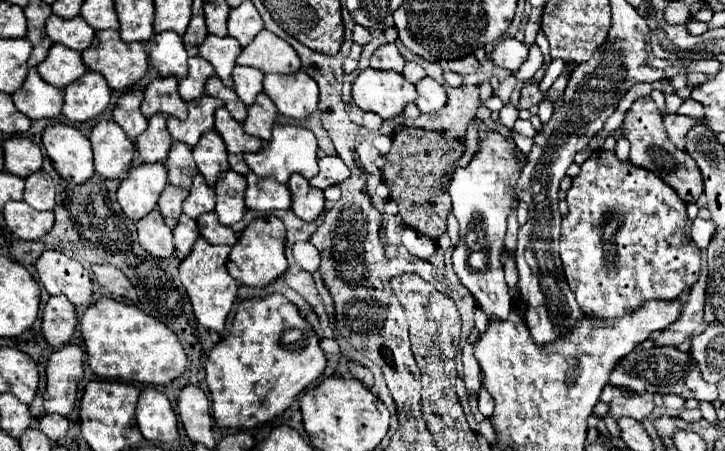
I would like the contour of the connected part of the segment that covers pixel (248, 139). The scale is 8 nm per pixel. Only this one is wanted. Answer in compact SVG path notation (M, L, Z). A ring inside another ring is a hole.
M225 107L215 111L215 129L219 131L219 135L223 137L223 141L227 145L231 169L241 173L241 175L249 173L251 169L245 165L243 153L249 153L249 151L257 153L257 151L261 151L263 149L263 141L257 139L257 137L247 135L243 131L243 125L237 123Z

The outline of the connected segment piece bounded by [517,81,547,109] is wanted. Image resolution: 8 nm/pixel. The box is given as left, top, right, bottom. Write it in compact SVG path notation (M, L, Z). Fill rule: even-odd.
M531 81L521 89L521 101L517 105L517 109L529 109L533 105L539 105L547 95L545 93L539 93L539 87L533 85Z

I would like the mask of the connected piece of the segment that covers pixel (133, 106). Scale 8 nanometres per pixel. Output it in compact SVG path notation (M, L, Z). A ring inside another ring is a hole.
M131 89L123 93L113 109L113 121L131 137L139 137L147 129L147 119L141 115L139 105L141 105L143 91L141 89Z

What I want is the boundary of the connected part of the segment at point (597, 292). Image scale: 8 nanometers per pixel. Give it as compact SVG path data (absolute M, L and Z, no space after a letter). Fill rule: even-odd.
M593 151L581 165L581 173L573 177L573 183L565 197L569 211L561 221L561 261L565 279L577 297L583 313L589 317L621 317L629 315L651 299L677 301L697 283L701 251L689 237L689 217L685 201L677 197L677 191L661 181L655 173L623 163L615 157L615 151Z

